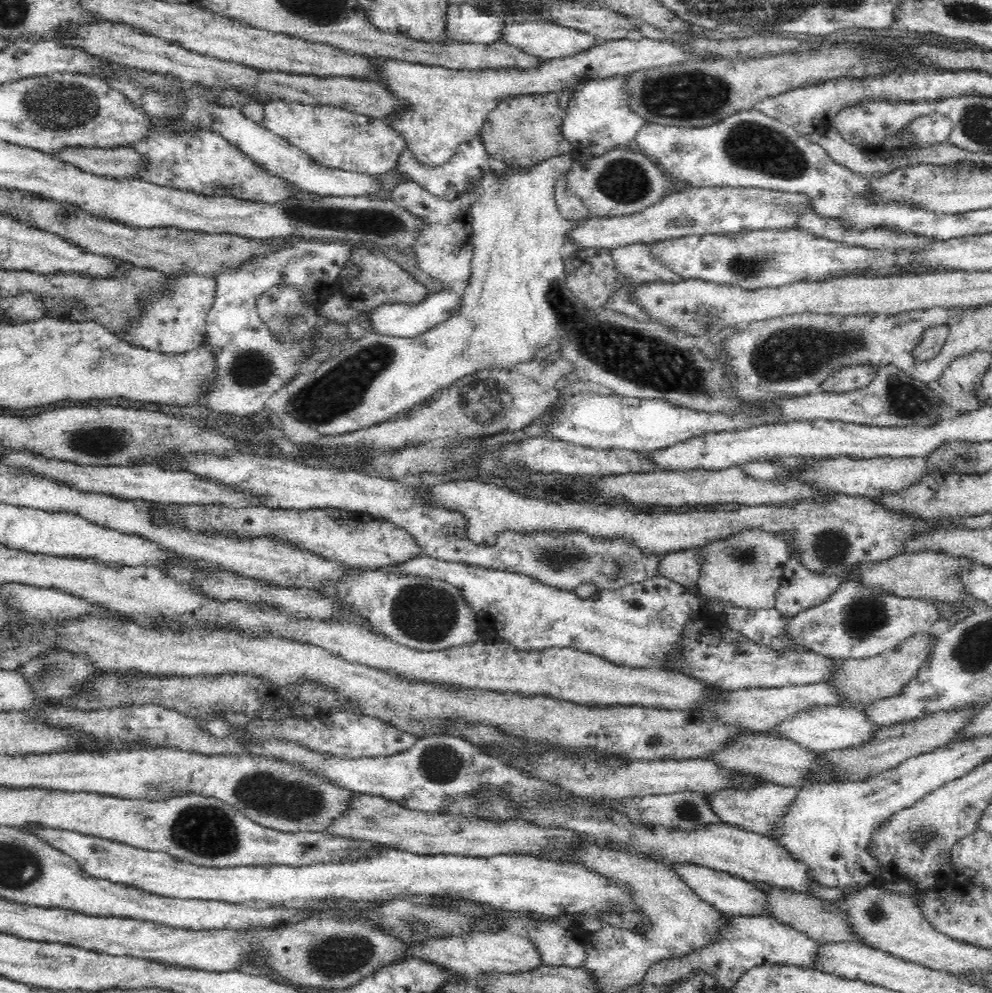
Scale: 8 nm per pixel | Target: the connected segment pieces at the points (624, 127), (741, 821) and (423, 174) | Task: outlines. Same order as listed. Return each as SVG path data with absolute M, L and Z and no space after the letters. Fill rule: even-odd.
M619 76L607 79L594 79L584 83L574 91L573 98L568 102L566 115L563 120L563 135L566 140L572 143L573 151L576 157L582 159L597 159L615 148L624 148L628 142L636 138L637 132L640 132L645 120L636 115L629 108L629 94L626 93L626 77Z
M768 782L766 785L758 785L749 788L724 788L720 792L705 794L704 799L708 801L710 809L720 817L721 822L738 827L739 829L758 832L764 836L772 837L772 822L780 818L792 800L796 800L798 787L777 785Z
M478 132L472 140L466 140L466 142L458 144L446 164L427 167L420 164L415 154L406 148L402 150L393 170L396 176L402 176L403 180L416 183L440 198L456 200L460 194L467 195L472 192L473 188L477 187L478 181L483 179L485 174L494 173L490 168L490 156L488 156L488 153L481 139L480 132Z

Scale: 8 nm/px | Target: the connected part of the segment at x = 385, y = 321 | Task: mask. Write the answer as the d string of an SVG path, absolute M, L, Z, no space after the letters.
M443 286L435 294L428 295L424 300L414 304L390 303L369 310L371 326L380 334L391 334L392 336L405 336L412 338L446 322L455 315L462 307L463 295L460 297L452 286Z

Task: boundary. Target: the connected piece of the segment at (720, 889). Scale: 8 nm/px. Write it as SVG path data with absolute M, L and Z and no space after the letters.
M676 863L670 865L672 870L676 871L676 875L680 879L684 880L686 885L704 900L704 903L710 904L710 907L718 910L721 914L732 916L765 916L765 906L767 906L767 898L764 892L760 891L754 883L750 883L747 880L740 877L716 870L714 868L708 868L692 863Z

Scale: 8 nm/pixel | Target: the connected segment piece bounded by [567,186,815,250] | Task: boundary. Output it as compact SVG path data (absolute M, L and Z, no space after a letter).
M688 187L670 192L660 202L645 208L642 212L615 217L591 217L584 223L567 232L580 247L604 248L614 250L632 244L652 245L664 240L679 239L685 236L704 236L710 234L734 234L745 230L762 228L794 228L798 219L808 211L814 211L812 199L803 192L772 191L766 188L732 188L728 187Z

